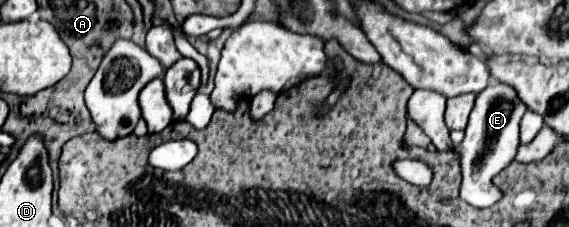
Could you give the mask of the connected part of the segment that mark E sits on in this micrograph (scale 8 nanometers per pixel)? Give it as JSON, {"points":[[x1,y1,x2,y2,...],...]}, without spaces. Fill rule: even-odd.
{"points":[[493,82,483,92,479,92,475,108,469,116,469,124,465,128,465,138,459,146,455,146,463,172,461,198,471,206,489,208,503,198,503,192,491,180,515,160,519,148,519,122,525,112,527,106,519,100,519,96,515,96,515,90,507,84]]}

